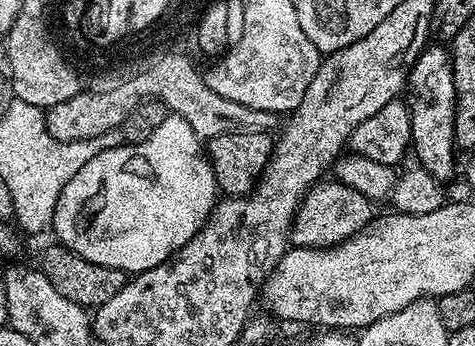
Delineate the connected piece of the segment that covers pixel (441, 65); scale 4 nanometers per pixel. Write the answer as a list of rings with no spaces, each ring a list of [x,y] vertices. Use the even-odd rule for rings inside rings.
[[[428,46],[412,64],[406,85],[407,106],[412,113],[412,148],[420,159],[419,167],[435,180],[446,182],[456,168],[456,91],[452,77],[452,57],[444,46]]]

